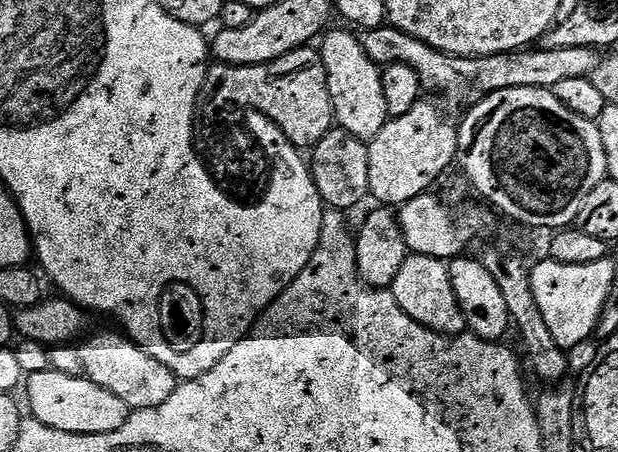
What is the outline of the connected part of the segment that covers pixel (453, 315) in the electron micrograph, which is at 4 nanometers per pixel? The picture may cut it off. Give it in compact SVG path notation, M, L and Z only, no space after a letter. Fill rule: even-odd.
M411 254L403 262L399 274L395 274L391 291L395 302L399 302L399 310L415 318L419 326L427 326L427 330L444 336L459 336L466 331L467 321L459 306L459 298L455 298L455 286L451 286L451 274L446 261Z

